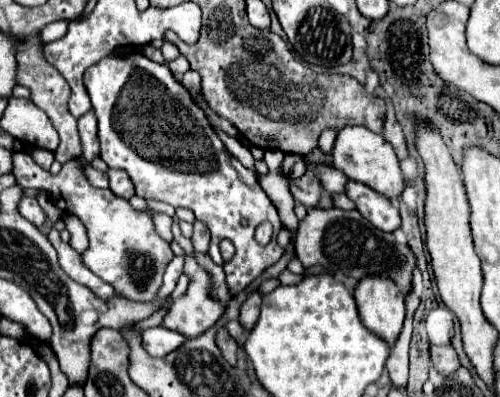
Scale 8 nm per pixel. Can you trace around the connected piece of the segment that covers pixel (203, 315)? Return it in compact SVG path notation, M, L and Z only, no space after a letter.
M191 256L185 258L185 274L193 280L187 292L173 300L173 306L163 320L163 326L185 334L187 338L195 338L223 316L225 304L211 296L211 274L203 270Z

